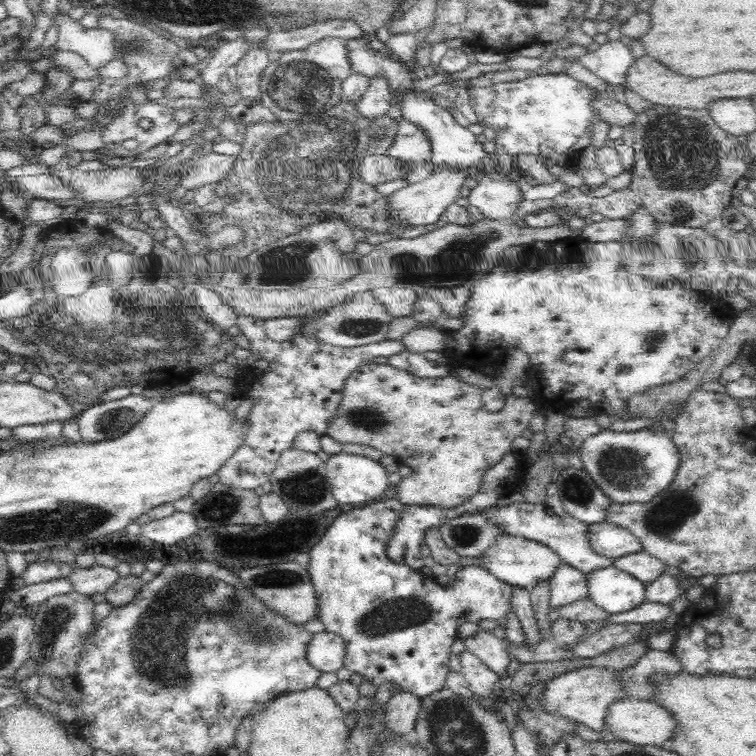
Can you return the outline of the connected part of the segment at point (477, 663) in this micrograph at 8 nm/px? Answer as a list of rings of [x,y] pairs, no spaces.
[[[467,649],[459,654],[459,661],[459,673],[466,679],[471,692],[478,697],[488,697],[499,684],[500,677]]]

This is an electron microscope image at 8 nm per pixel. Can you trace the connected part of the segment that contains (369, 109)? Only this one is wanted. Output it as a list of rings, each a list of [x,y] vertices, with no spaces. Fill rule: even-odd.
[[[376,76],[376,78],[370,79],[366,92],[355,106],[362,117],[374,120],[374,118],[387,114],[392,99],[388,79],[383,78],[383,76]]]

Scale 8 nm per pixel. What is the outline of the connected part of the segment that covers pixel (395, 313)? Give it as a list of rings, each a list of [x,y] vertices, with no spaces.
[[[376,287],[371,289],[372,293],[378,297],[378,301],[386,308],[386,313],[393,317],[411,316],[412,306],[420,295],[410,287]]]

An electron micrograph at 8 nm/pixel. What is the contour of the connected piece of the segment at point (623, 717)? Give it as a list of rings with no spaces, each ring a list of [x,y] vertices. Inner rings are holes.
[[[621,699],[608,706],[604,718],[605,730],[614,734],[616,739],[640,746],[667,746],[670,736],[676,734],[678,722],[676,717],[654,700]]]

